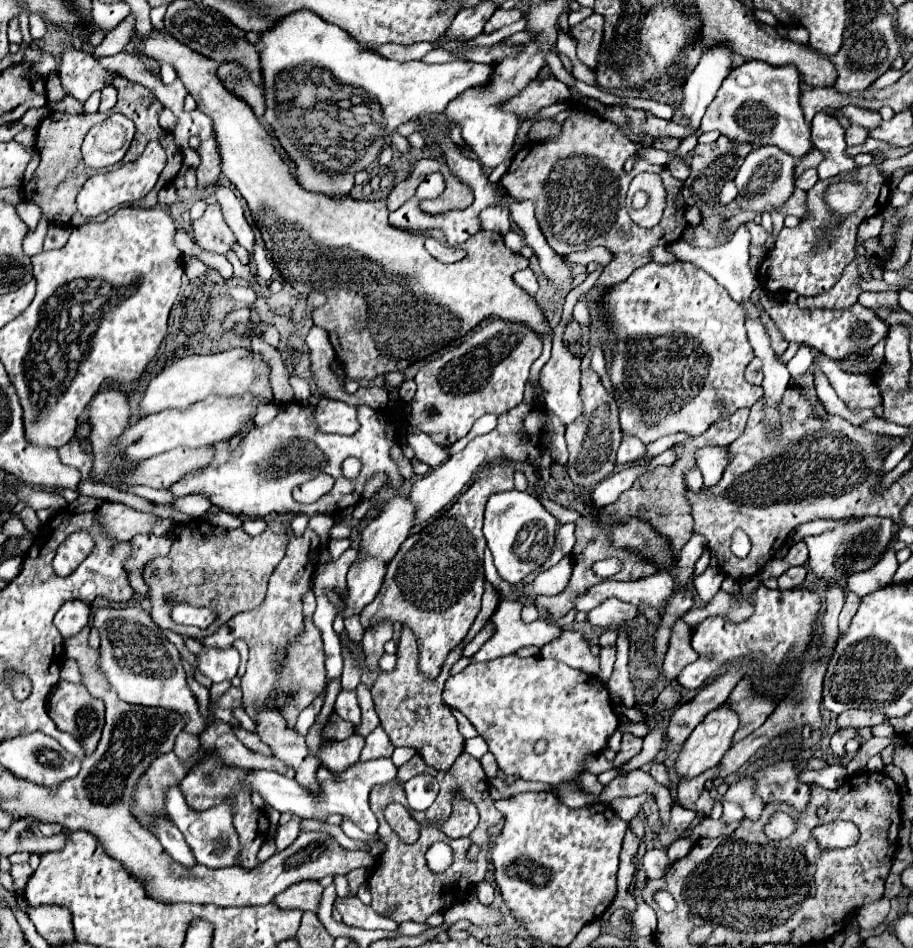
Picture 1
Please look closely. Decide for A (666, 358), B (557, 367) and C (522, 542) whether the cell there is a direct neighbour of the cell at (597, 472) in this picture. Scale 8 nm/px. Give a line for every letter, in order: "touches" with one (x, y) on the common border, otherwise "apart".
A: touches (618, 416)
B: touches (580, 401)
C: apart

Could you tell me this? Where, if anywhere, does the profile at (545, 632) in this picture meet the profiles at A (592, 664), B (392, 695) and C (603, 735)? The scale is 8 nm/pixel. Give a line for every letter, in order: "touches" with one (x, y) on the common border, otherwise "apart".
A: touches (553, 640)
B: touches (496, 609)
C: touches (493, 659)

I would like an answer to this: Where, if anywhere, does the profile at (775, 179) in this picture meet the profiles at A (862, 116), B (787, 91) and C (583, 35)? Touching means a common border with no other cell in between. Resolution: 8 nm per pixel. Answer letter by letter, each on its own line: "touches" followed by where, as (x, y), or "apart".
A: apart
B: touches (779, 149)
C: apart

